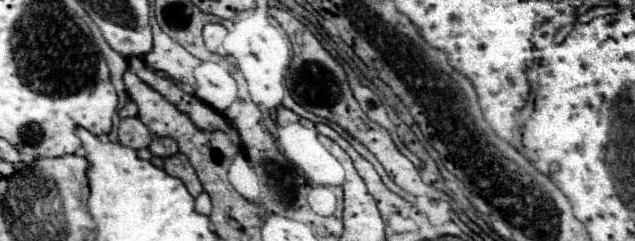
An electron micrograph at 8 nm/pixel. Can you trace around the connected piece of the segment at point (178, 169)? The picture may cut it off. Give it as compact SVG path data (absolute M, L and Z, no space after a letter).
M176 153L176 155L172 155L172 157L166 157L166 159L164 159L164 171L166 171L168 175L172 175L172 177L178 177L178 179L186 185L186 189L188 189L188 193L190 193L192 197L198 197L198 195L202 193L202 185L200 185L200 181L198 181L192 165L188 163L188 157L186 157L186 155Z

